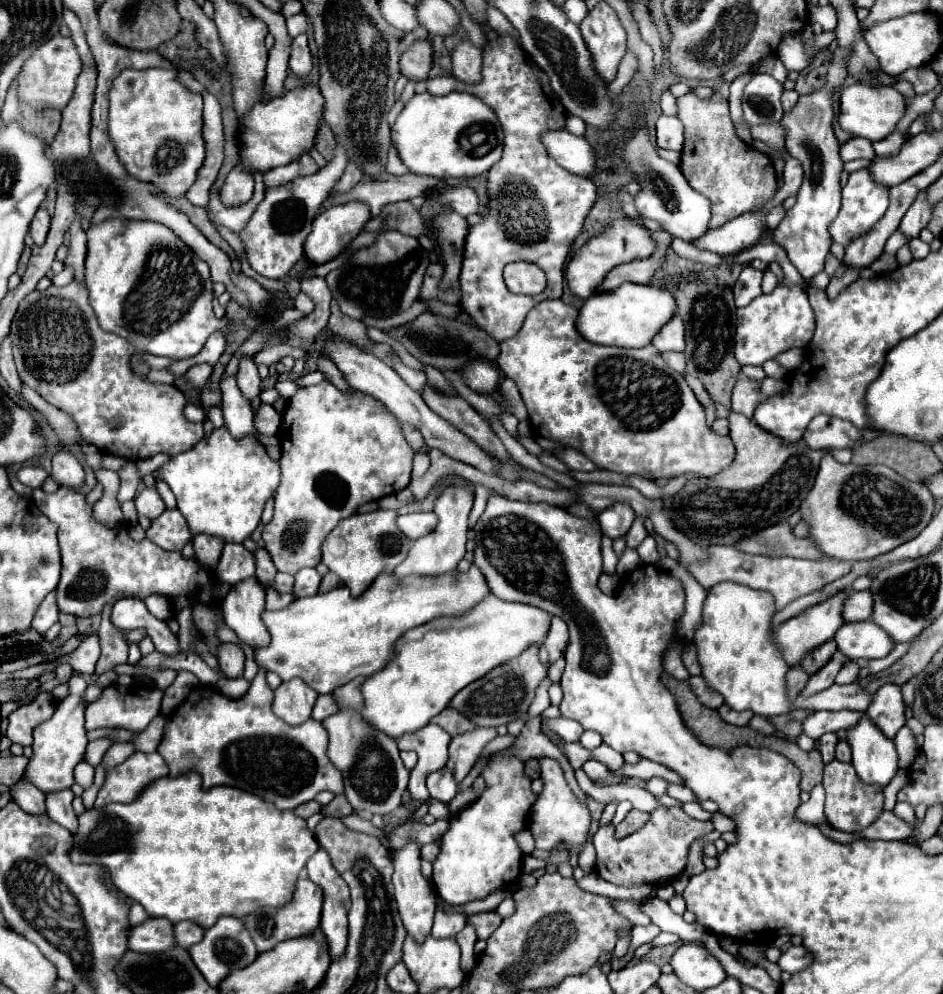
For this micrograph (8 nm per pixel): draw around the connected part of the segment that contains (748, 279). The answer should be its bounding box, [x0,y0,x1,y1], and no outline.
[736,265,762,307]

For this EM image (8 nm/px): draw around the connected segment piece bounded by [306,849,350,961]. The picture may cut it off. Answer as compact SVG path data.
M318 849L318 853L306 863L306 871L308 877L324 889L320 931L328 939L330 959L338 961L340 957L344 957L344 949L348 945L348 909L350 909L348 885L336 873L324 849Z

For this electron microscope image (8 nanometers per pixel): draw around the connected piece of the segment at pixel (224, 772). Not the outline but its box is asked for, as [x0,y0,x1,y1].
[158,669,342,809]

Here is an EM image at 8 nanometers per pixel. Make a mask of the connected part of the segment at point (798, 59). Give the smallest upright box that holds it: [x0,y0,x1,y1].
[778,33,808,71]

